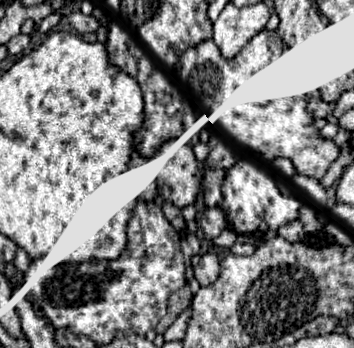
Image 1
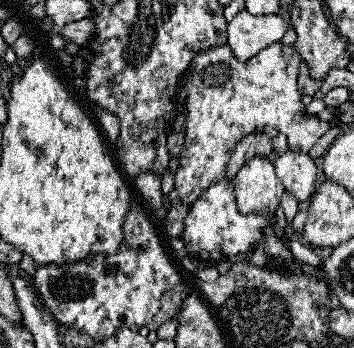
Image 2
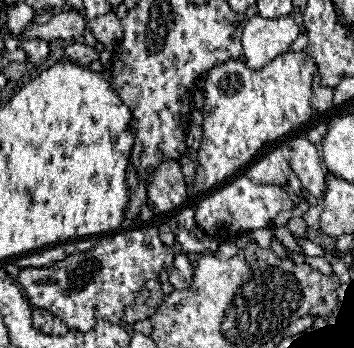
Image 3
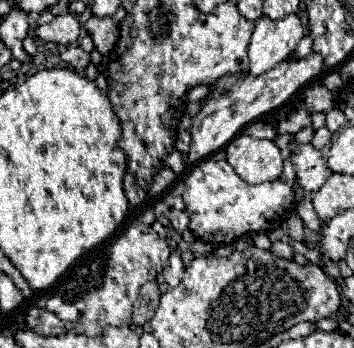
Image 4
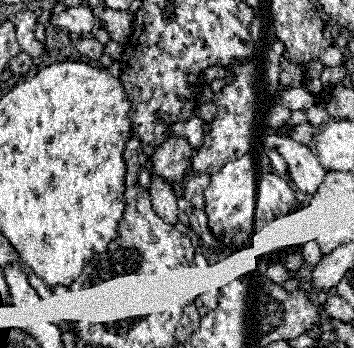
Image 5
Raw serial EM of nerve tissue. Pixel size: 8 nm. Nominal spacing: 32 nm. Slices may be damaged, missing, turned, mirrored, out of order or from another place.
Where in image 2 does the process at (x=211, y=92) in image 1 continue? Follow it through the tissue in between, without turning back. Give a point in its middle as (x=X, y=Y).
(x=226, y=98)

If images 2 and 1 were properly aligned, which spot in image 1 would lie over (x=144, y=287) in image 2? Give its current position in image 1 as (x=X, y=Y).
(x=151, y=291)

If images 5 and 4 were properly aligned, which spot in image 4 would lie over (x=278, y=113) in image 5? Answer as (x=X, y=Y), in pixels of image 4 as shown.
(x=301, y=120)

